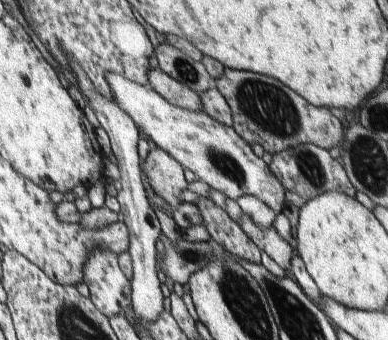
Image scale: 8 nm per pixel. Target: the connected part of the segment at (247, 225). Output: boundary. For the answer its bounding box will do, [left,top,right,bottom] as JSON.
[241,213,293,274]

